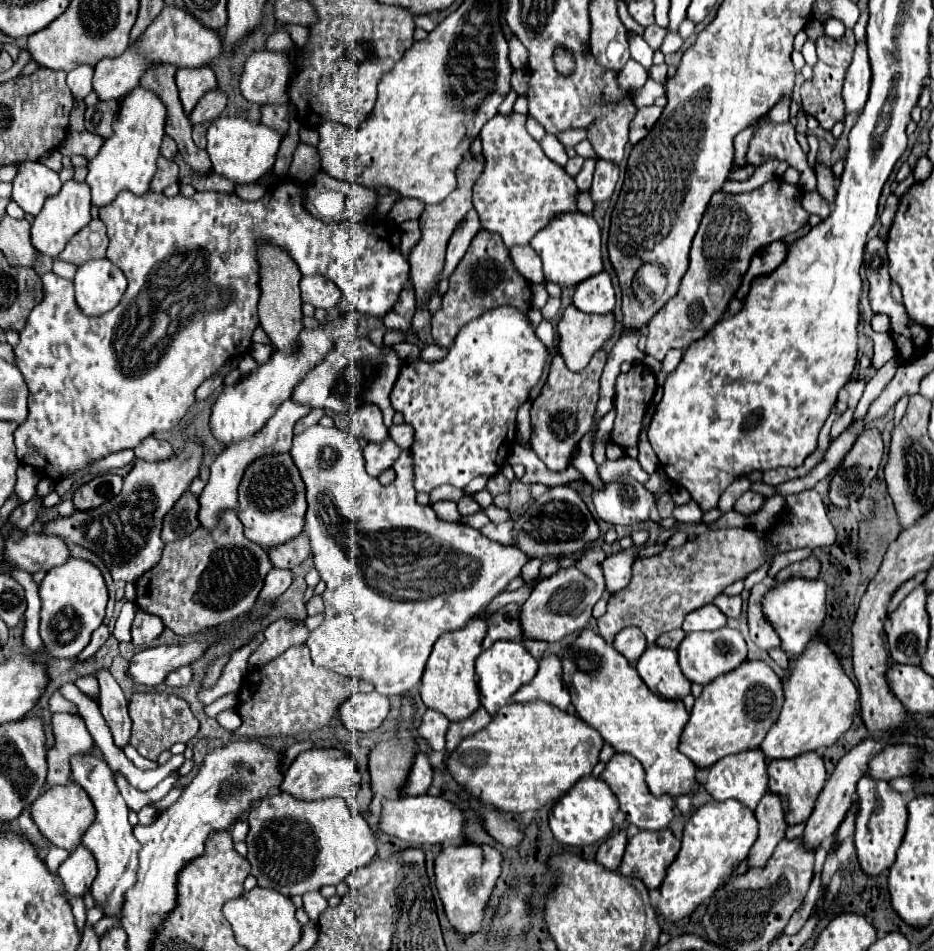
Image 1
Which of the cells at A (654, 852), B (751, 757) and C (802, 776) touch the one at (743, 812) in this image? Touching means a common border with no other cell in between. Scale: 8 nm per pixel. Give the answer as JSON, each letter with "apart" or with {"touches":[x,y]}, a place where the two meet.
{"A":{"touches":[670,863]},"B":{"touches":[732,798]},"C":"apart"}

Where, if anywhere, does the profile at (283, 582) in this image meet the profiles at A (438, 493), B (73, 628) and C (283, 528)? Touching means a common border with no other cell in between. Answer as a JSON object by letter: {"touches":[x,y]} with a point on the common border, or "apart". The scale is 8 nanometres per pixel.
{"A":"apart","B":"apart","C":"apart"}

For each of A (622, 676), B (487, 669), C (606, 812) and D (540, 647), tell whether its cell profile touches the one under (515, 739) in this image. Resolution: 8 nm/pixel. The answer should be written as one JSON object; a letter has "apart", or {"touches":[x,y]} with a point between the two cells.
{"A":{"touches":[592,727]},"B":{"touches":[502,707]},"C":{"touches":[571,788]},"D":"apart"}

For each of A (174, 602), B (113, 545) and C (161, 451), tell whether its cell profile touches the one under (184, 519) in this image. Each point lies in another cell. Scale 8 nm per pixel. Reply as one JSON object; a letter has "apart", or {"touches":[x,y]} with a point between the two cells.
{"A":{"touches":[184,537]},"B":{"touches":[166,514]},"C":"apart"}

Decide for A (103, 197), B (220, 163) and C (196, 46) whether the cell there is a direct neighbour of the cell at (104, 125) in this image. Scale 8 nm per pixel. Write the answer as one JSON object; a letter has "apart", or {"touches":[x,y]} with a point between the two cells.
{"A":{"touches":[113,120]},"B":"apart","C":{"touches":[110,99]}}

